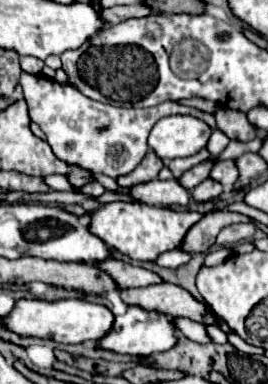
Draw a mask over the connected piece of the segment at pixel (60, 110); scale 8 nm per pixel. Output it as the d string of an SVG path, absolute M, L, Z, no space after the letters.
M25 71L21 72L19 84L23 85L23 95L29 105L29 117L33 123L41 127L53 153L61 161L79 165L91 173L109 175L113 179L117 179L119 175L131 173L141 163L141 159L149 149L147 145L149 131L161 117L177 115L177 113L197 115L199 119L205 119L205 123L215 127L213 115L179 103L159 103L157 107L149 107L149 109L113 107L81 95L69 83L61 85L43 75L34 75Z

